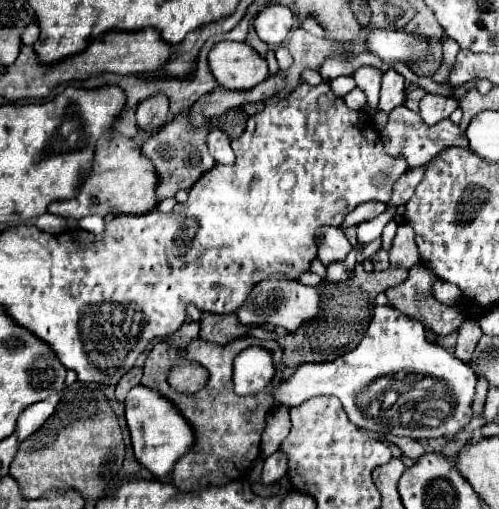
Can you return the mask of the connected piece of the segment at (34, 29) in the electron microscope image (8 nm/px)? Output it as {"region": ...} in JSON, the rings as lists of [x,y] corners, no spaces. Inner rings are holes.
{"region":[[[31,21],[29,27],[27,27],[25,33],[23,33],[23,43],[25,43],[27,47],[33,47],[33,45],[37,43],[37,39],[39,39],[39,25],[37,25],[35,21]]]}

